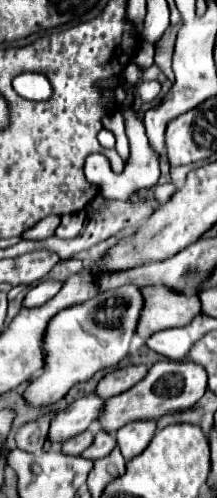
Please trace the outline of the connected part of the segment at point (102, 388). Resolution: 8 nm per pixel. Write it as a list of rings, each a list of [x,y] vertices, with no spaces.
[[[125,366],[125,368],[117,368],[111,374],[101,378],[101,382],[97,384],[97,396],[107,400],[107,398],[113,398],[117,394],[123,394],[125,390],[129,390],[137,382],[141,382],[147,372],[149,372],[149,366]]]

